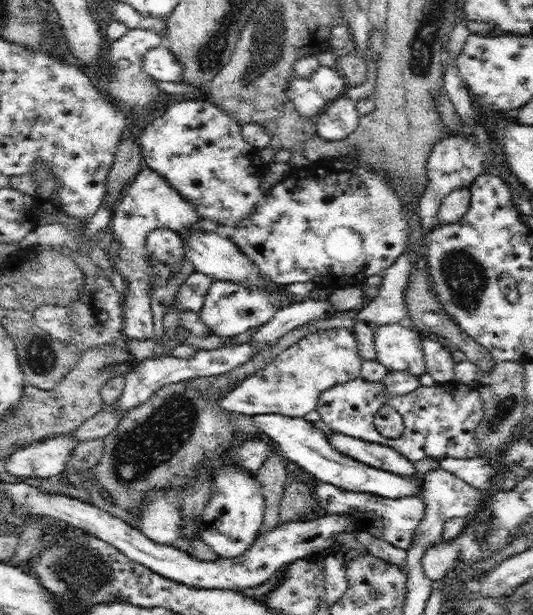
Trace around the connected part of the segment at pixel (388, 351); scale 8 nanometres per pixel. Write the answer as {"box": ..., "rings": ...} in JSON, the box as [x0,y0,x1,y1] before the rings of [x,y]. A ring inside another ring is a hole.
{"box":[374,322,426,377],"rings":[[[404,322],[377,327],[374,332],[375,358],[386,366],[388,371],[406,371],[419,377],[426,372],[426,364],[423,347],[418,336],[419,334]]]}

